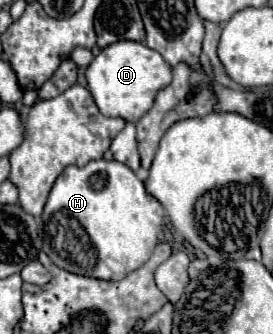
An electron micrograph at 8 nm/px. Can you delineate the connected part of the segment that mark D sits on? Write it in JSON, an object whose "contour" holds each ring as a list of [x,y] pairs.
{"contour":[[[120,40],[100,50],[100,54],[86,68],[88,90],[92,92],[100,112],[104,116],[118,116],[126,122],[136,122],[154,104],[154,96],[160,88],[172,80],[170,64],[152,48],[134,40]]]}

